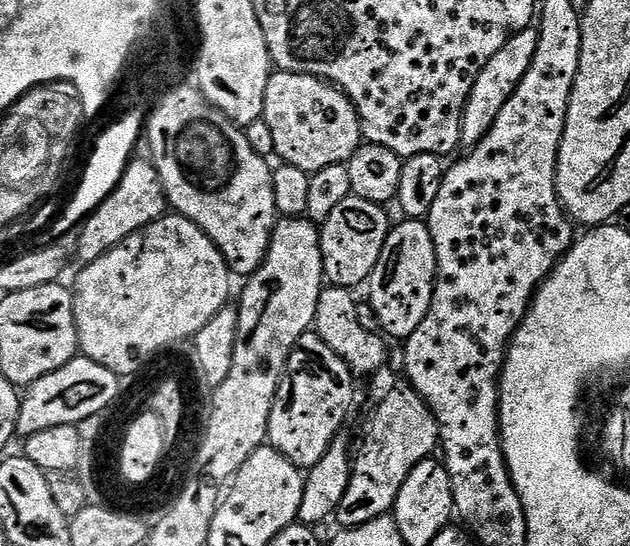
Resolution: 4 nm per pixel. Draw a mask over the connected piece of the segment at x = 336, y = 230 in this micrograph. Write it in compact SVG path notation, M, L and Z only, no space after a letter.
M350 194L324 223L319 224L324 277L331 286L355 289L359 283L361 286L371 279L390 230L388 215L384 211L387 210L381 204Z

